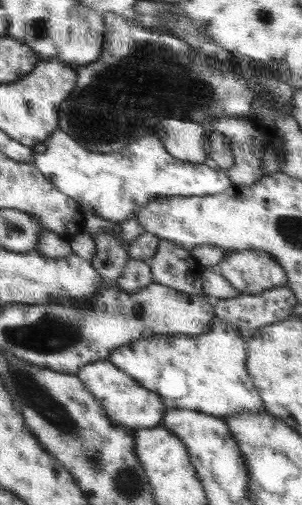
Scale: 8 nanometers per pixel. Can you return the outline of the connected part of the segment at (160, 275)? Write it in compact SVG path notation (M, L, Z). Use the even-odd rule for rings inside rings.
M161 239L149 265L154 283L188 294L207 296L202 292L204 268L193 258L191 249L185 249L169 239Z

